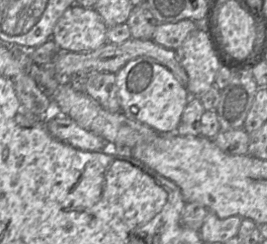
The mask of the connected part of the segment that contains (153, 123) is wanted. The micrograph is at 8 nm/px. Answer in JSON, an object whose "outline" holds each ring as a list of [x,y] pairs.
{"outline":[[[137,57],[116,73],[116,85],[120,111],[125,116],[149,126],[160,134],[176,133],[191,95],[167,67],[150,57]]]}

